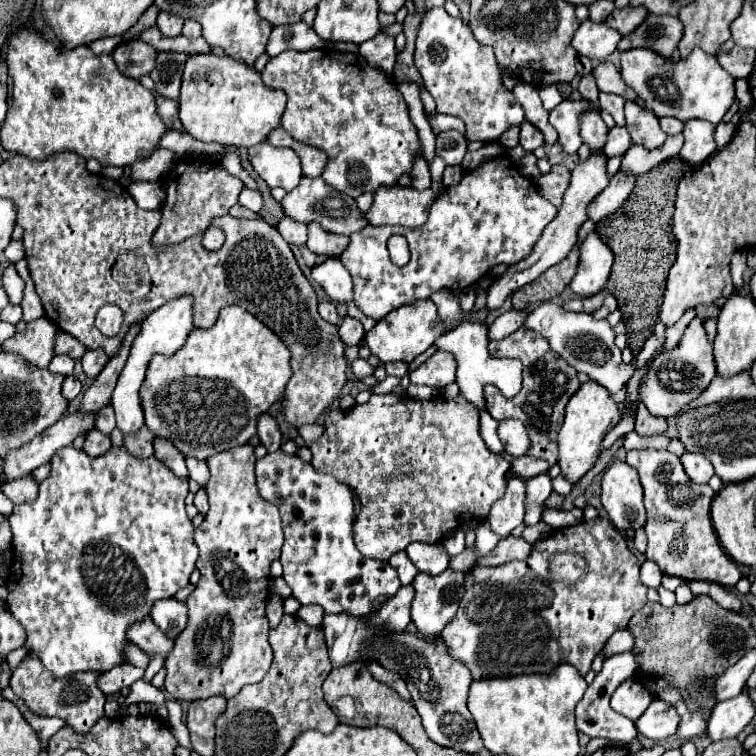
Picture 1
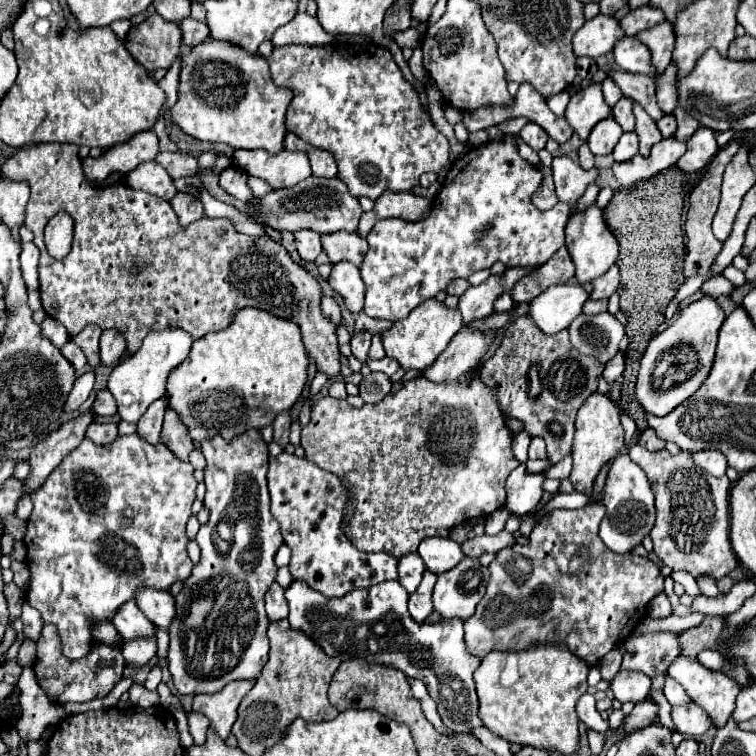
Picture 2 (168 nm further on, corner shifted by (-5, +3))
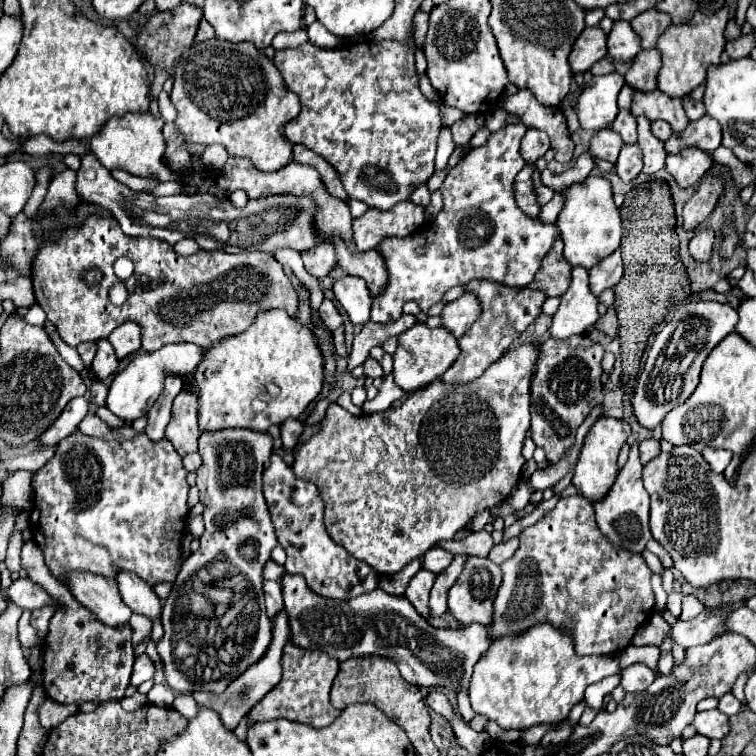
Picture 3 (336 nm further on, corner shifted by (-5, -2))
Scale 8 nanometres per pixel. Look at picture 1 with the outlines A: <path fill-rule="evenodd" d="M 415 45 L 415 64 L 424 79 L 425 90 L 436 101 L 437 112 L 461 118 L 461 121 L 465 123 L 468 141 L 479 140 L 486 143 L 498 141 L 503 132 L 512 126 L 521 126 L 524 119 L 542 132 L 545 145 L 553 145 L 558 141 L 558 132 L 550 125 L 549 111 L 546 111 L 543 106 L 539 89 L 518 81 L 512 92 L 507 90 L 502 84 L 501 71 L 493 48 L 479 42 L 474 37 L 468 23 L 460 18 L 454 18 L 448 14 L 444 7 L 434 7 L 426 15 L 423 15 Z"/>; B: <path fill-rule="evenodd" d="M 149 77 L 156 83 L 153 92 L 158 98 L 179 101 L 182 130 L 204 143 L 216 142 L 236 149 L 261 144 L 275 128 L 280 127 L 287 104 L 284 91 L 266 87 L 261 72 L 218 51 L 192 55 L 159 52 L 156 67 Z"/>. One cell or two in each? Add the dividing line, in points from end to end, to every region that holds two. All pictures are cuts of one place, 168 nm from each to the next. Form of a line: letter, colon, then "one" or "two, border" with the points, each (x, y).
A: two, border (512, 91), (523, 110), (525, 118)
B: two, border (188, 55), (182, 69), (180, 90), (178, 92), (179, 100)

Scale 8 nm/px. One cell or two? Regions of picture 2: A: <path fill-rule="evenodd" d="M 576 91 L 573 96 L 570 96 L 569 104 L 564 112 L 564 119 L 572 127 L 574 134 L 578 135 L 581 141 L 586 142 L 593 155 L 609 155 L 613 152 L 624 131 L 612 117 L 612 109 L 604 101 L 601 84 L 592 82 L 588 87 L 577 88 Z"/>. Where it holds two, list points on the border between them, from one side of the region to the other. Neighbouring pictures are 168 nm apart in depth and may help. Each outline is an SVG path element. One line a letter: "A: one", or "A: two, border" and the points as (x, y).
A: two, border (611, 117), (602, 119), (590, 131), (586, 142)

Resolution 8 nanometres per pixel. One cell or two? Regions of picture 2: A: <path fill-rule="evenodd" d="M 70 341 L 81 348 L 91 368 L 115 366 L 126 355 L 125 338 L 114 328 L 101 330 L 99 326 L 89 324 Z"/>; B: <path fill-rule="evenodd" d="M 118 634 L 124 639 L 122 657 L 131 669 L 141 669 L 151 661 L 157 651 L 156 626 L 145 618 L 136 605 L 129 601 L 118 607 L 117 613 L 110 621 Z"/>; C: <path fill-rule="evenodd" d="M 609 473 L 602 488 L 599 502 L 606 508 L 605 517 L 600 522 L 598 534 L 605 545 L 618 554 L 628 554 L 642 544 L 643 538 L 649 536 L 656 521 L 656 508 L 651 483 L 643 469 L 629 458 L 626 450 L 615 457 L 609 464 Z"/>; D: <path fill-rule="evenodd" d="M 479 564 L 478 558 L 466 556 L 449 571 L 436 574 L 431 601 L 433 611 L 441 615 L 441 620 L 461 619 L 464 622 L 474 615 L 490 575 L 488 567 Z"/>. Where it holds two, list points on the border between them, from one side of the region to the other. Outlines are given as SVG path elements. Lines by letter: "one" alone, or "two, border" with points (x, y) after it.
A: two, border (102, 330), (98, 342), (98, 356), (101, 365)
B: two, border (153, 638), (133, 638), (124, 642)
C: one
D: one

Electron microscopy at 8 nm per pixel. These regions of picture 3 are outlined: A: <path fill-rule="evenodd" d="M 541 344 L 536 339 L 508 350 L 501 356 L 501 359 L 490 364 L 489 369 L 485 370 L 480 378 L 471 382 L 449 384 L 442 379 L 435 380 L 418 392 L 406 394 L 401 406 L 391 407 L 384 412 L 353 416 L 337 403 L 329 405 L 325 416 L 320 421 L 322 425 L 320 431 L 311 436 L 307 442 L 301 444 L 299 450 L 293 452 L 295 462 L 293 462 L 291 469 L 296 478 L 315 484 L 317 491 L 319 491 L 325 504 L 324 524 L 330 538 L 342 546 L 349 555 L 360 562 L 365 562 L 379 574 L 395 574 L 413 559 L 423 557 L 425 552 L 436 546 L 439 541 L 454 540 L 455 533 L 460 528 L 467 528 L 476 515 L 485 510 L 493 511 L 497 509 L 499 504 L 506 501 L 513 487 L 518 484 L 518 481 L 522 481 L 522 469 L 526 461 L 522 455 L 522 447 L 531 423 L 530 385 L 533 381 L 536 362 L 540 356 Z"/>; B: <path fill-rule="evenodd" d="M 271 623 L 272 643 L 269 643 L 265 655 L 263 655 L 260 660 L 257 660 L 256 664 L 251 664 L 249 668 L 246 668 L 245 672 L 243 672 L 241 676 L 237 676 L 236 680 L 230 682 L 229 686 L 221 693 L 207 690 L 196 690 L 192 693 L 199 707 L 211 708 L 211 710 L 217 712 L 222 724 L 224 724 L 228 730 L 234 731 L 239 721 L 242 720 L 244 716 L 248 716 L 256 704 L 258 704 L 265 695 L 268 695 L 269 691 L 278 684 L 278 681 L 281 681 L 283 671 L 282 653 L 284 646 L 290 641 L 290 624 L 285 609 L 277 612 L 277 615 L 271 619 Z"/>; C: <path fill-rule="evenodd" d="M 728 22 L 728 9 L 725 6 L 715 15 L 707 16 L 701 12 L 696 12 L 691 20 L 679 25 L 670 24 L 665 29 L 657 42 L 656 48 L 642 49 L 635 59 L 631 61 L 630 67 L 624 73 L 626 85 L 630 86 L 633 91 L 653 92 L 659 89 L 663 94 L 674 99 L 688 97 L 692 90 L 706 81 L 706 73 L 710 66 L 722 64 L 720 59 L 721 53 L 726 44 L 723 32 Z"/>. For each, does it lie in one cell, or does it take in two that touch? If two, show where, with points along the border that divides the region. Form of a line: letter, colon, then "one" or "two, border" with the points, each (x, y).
A: one
B: one
C: two, border (655, 49), (659, 52), (661, 60), (656, 74), (656, 86), (658, 88)

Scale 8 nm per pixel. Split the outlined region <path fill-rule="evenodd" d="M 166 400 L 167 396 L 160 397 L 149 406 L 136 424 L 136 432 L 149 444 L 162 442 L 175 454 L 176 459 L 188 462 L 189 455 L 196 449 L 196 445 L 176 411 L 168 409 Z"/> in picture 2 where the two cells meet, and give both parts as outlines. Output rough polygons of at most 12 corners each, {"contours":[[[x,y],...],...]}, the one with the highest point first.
{"contours":[[[167,396],[152,403],[136,424],[149,444],[160,443]],[[168,408],[160,442],[188,462],[196,445],[176,411]]]}

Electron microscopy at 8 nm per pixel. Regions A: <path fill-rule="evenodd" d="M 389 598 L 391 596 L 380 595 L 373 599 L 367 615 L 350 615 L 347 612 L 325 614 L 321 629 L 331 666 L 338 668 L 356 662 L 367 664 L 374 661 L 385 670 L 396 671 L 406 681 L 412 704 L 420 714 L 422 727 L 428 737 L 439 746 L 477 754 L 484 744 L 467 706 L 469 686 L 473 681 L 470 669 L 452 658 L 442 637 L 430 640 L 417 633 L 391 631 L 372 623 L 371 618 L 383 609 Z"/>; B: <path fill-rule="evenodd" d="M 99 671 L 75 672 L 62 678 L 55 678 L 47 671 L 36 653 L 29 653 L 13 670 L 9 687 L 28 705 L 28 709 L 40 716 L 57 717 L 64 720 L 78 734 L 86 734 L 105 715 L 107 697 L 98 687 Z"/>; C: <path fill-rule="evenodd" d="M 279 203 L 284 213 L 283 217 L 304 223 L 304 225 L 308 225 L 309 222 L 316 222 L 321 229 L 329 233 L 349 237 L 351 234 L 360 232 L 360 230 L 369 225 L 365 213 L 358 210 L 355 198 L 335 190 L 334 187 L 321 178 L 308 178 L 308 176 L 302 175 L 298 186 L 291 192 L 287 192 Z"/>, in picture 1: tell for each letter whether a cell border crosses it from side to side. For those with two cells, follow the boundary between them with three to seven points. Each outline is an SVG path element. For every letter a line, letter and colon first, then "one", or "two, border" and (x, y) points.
A: one
B: one
C: one

